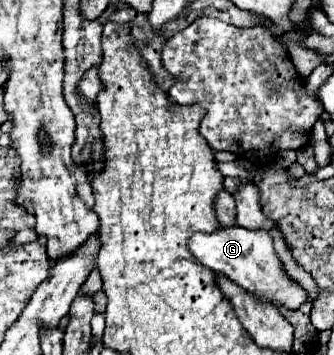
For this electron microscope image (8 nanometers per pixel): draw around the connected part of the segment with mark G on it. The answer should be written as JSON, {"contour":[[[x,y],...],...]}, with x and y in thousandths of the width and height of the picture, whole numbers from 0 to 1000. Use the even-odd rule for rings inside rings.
{"contour":[[[659,634],[635,656],[581,656],[563,673],[563,696],[575,718],[629,763],[653,763],[683,775],[725,814],[772,831],[790,848],[820,859],[850,859],[856,870],[892,870],[916,842],[916,820],[880,797],[844,752],[844,735],[820,713],[814,668],[790,645],[737,645],[719,634],[671,639]]]}

